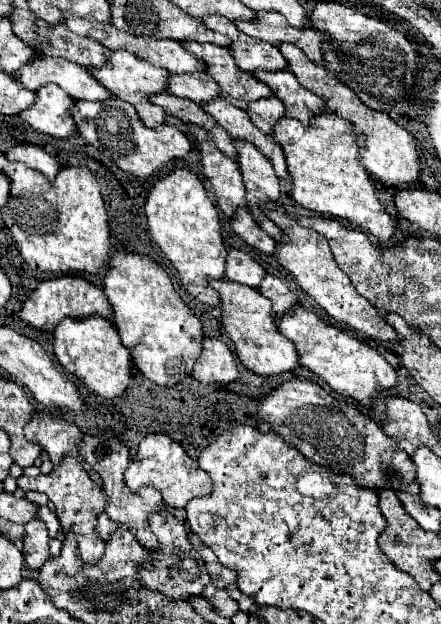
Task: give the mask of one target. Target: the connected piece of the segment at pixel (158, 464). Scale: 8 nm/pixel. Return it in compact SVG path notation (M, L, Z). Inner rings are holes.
M148 435L140 447L136 457L132 459L130 467L126 469L124 481L128 483L128 487L132 491L140 489L142 485L152 485L160 491L162 501L168 507L176 507L176 509L184 509L188 505L190 499L194 497L206 497L212 493L212 479L210 475L206 475L196 461L192 461L186 451L172 441L168 435Z

